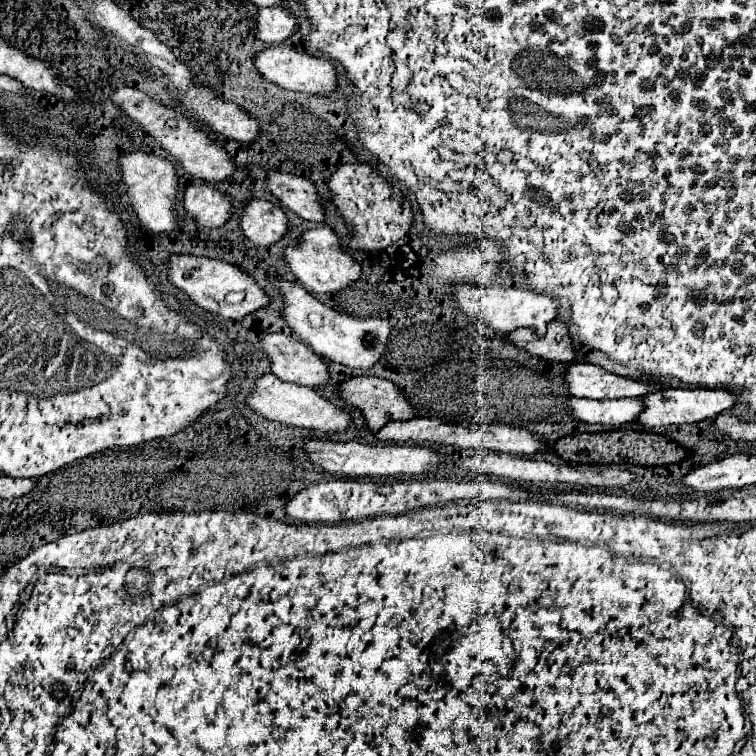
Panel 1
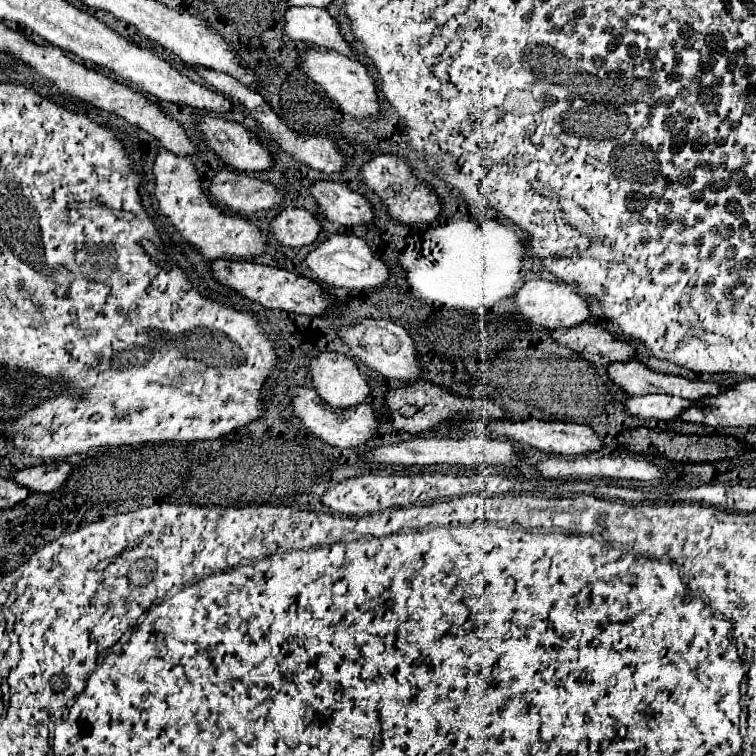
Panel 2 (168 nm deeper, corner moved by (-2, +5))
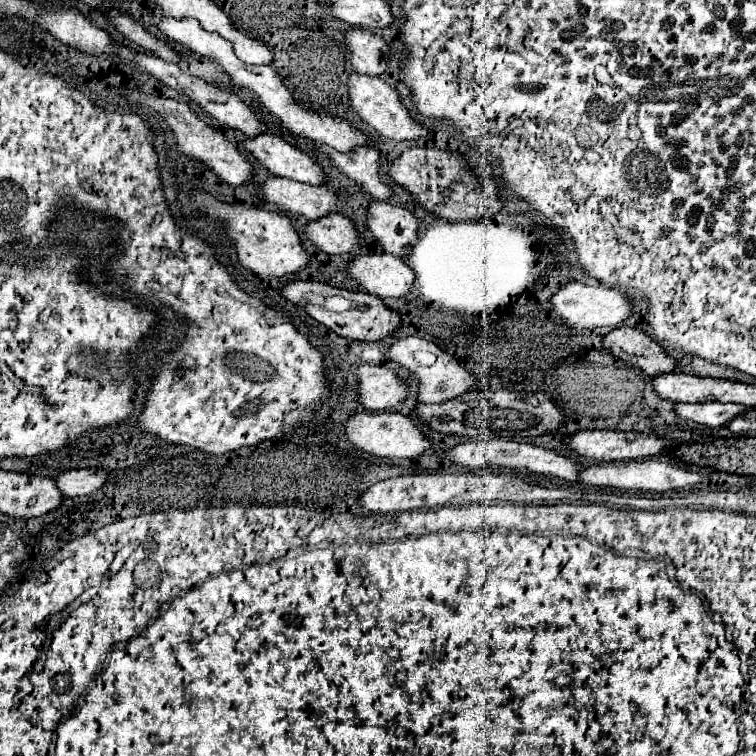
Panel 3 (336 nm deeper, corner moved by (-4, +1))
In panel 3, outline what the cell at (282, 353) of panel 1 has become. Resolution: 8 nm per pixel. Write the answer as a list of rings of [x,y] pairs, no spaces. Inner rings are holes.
[[[366,364],[355,370],[359,404],[369,410],[387,410],[407,396],[407,386],[384,364]]]

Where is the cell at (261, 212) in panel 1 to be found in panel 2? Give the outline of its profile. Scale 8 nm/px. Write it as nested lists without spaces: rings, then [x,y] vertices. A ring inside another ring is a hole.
[[[285,208],[271,220],[271,234],[283,246],[311,246],[319,240],[323,226],[313,212]]]

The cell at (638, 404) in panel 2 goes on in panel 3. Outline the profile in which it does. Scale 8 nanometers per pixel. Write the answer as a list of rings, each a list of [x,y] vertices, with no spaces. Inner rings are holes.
[[[705,402],[705,404],[675,404],[673,412],[679,418],[705,424],[709,428],[719,428],[727,424],[727,420],[739,416],[745,408],[739,408],[739,404],[721,404],[721,402]]]

